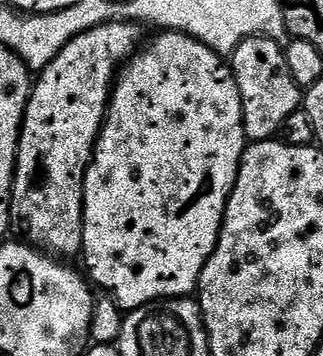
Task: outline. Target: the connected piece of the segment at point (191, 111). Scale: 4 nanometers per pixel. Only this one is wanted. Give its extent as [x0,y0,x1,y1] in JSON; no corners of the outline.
[82,31,246,311]

